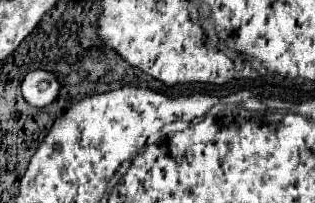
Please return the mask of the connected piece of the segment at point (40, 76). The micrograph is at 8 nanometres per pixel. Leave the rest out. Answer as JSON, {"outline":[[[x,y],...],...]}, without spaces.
{"outline":[[[37,69],[37,71],[27,73],[27,77],[21,83],[21,89],[23,89],[23,97],[29,105],[47,107],[57,99],[61,83],[55,73]]]}

